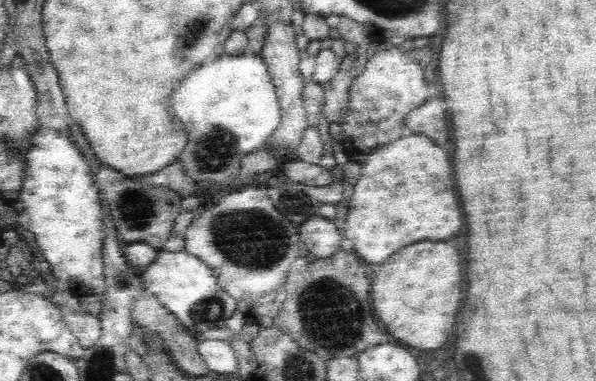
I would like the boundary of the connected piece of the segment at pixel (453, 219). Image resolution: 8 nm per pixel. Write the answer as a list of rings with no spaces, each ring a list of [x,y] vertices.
[[[409,135],[395,143],[377,147],[367,153],[365,163],[361,165],[361,177],[355,185],[355,191],[349,201],[349,217],[347,217],[347,239],[353,241],[355,253],[365,263],[385,263],[387,257],[401,247],[407,247],[415,241],[447,241],[457,235],[463,227],[463,211],[459,199],[455,195],[453,169],[449,153],[437,147],[425,135]]]

